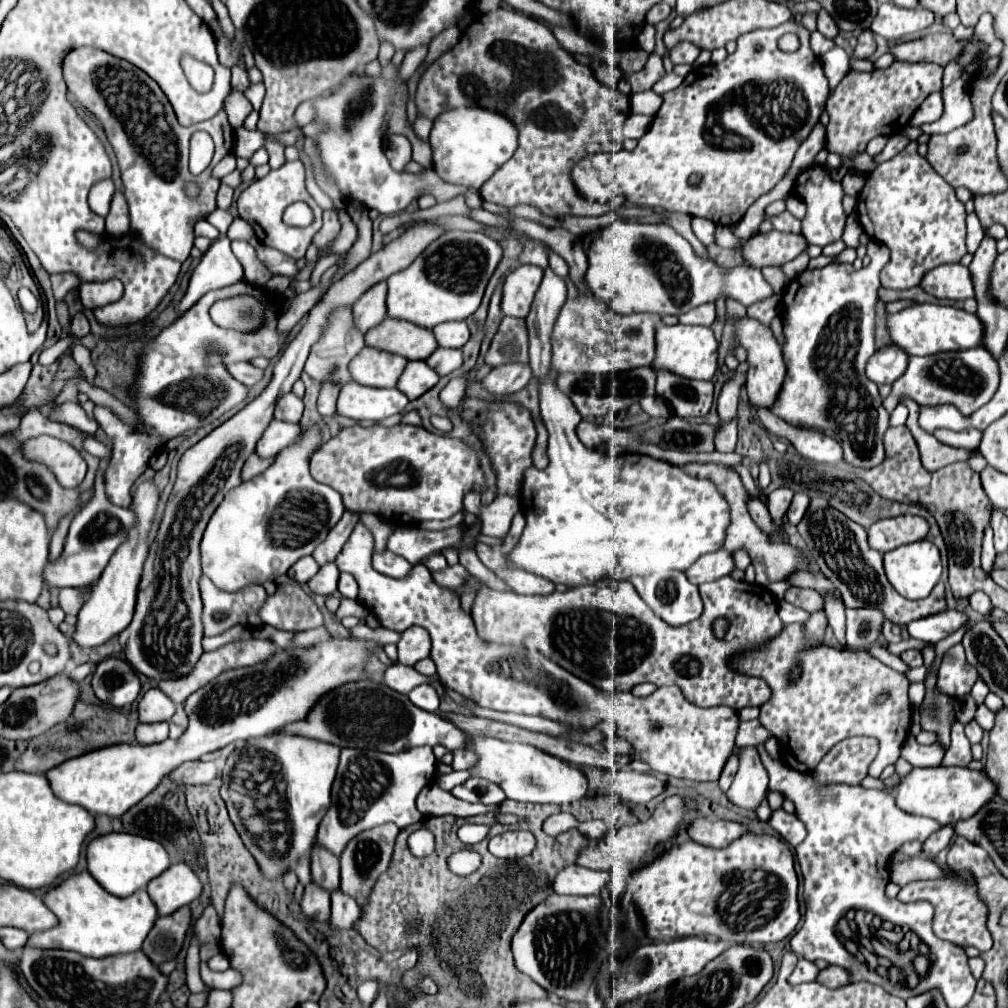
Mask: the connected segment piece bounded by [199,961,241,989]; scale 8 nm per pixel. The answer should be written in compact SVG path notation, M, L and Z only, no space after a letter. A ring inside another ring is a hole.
M201 961L199 967L201 967L199 973L201 973L203 983L209 985L209 987L213 987L213 989L231 989L231 987L237 987L241 983L241 975L235 969L227 969L223 973L215 973L215 971L211 971L207 967L205 961Z

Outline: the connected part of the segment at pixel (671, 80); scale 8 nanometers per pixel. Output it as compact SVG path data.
M667 73L663 79L659 79L659 81L653 85L653 91L659 93L659 95L663 95L665 91L671 91L673 87L679 87L681 81L683 81L683 77L679 77L679 75L675 75L675 73Z

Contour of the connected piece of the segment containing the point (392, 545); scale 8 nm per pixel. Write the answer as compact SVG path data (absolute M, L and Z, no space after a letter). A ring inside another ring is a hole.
M451 527L443 531L425 529L395 529L389 537L387 549L405 557L409 563L419 563L423 557L441 551L447 545L455 545L461 539L461 527Z

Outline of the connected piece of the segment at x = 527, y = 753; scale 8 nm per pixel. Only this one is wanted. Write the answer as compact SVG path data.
M471 737L471 747L477 755L475 767L467 771L451 771L449 775L441 775L437 779L441 789L453 789L455 785L467 781L469 777L483 777L495 785L499 785L507 799L523 801L523 803L555 803L565 805L573 803L587 793L587 775L581 767L569 765L567 761L561 761L553 755L547 755L545 751L537 751L537 747L531 747L527 743L515 743L515 741L503 741L495 737Z

